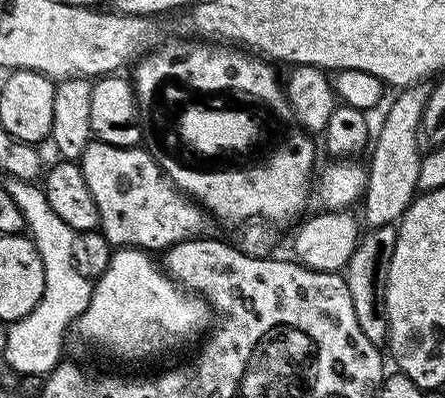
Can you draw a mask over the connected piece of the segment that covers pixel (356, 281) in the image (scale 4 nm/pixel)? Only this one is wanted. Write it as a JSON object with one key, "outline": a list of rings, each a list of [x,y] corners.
{"outline":[[[386,224],[380,228],[364,231],[359,237],[357,250],[353,250],[353,258],[349,258],[345,269],[345,279],[349,286],[349,294],[353,298],[353,314],[357,314],[357,326],[361,326],[365,338],[376,346],[387,339],[387,307],[383,291],[387,289],[389,262],[393,258],[393,250],[397,246],[398,227]]]}

